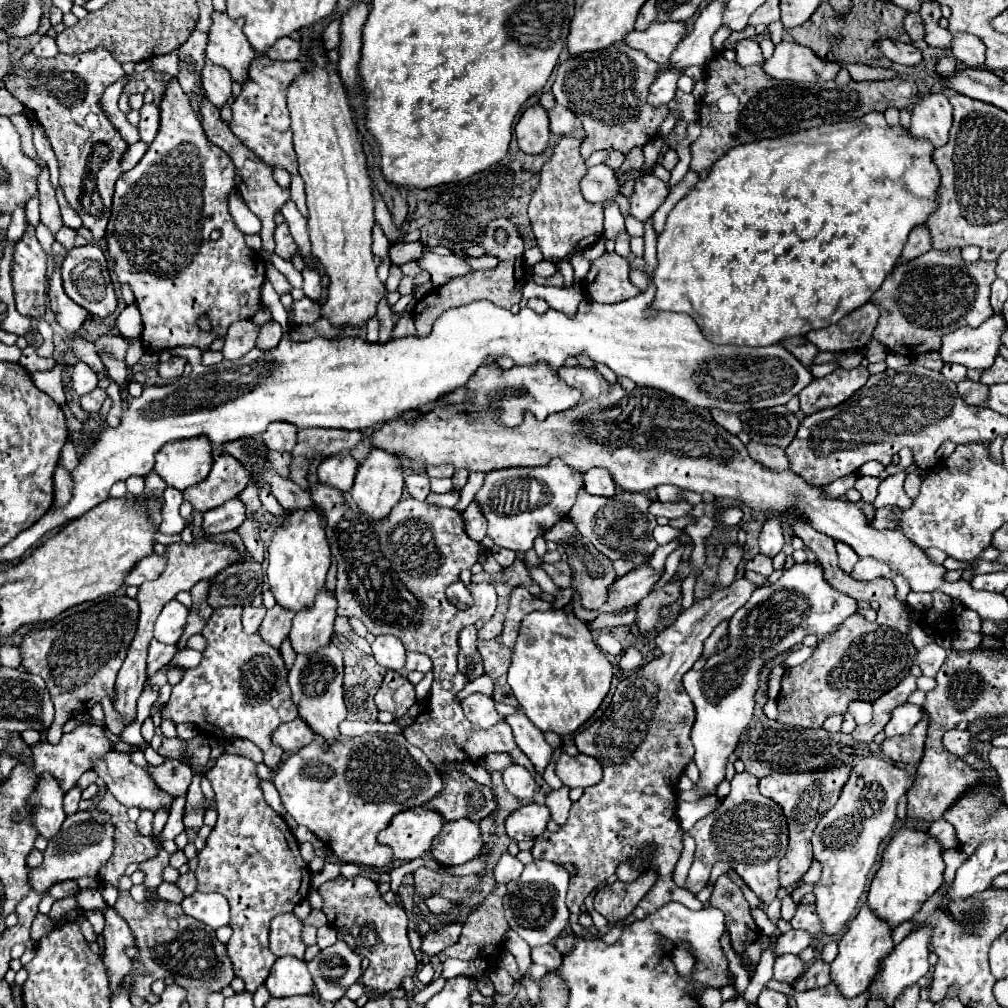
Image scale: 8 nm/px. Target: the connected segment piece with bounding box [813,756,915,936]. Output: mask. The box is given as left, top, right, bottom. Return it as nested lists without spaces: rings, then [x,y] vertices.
[[[867,756],[859,760],[843,788],[837,804],[819,820],[813,832],[813,856],[823,864],[821,880],[813,894],[823,916],[823,934],[835,936],[853,918],[859,898],[873,868],[879,844],[889,836],[897,820],[899,798],[915,786],[915,774],[893,766],[889,760]]]

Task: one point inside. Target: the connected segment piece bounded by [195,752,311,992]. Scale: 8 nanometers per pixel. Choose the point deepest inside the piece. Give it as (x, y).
(251, 857)

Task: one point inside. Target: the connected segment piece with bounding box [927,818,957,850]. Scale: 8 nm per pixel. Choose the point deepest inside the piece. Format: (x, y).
(942, 832)

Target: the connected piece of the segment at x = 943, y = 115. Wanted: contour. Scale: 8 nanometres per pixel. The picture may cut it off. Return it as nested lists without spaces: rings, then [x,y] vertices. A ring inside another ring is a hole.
[[[931,94],[919,100],[911,112],[911,134],[913,138],[929,140],[933,148],[947,144],[953,108],[941,94]]]

